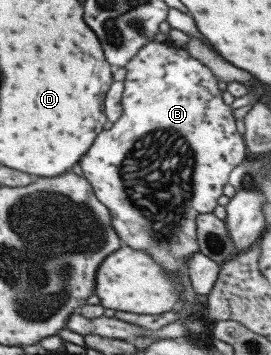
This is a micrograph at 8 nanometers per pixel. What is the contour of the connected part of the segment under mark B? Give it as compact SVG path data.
M148 42L126 62L126 66L123 68L126 71L126 76L121 81L124 90L122 92L122 100L120 100L120 118L108 130L100 132L94 138L92 146L82 154L82 158L79 158L78 165L80 166L82 177L90 183L95 197L104 206L108 206L110 218L112 218L112 228L116 230L120 240L126 246L134 248L134 250L146 250L148 254L152 254L152 260L157 262L165 270L165 273L169 274L169 277L173 278L179 292L179 302L182 304L185 302L185 299L183 298L180 274L176 270L182 270L182 266L185 269L185 260L189 259L190 255L199 252L194 222L196 214L212 213L212 210L216 208L216 199L222 196L222 186L227 183L230 172L245 161L246 147L243 136L234 127L235 118L232 116L232 110L222 101L221 92L216 85L217 79L212 76L212 72L206 66L202 66L200 62L190 58L184 49L181 50L167 42Z

